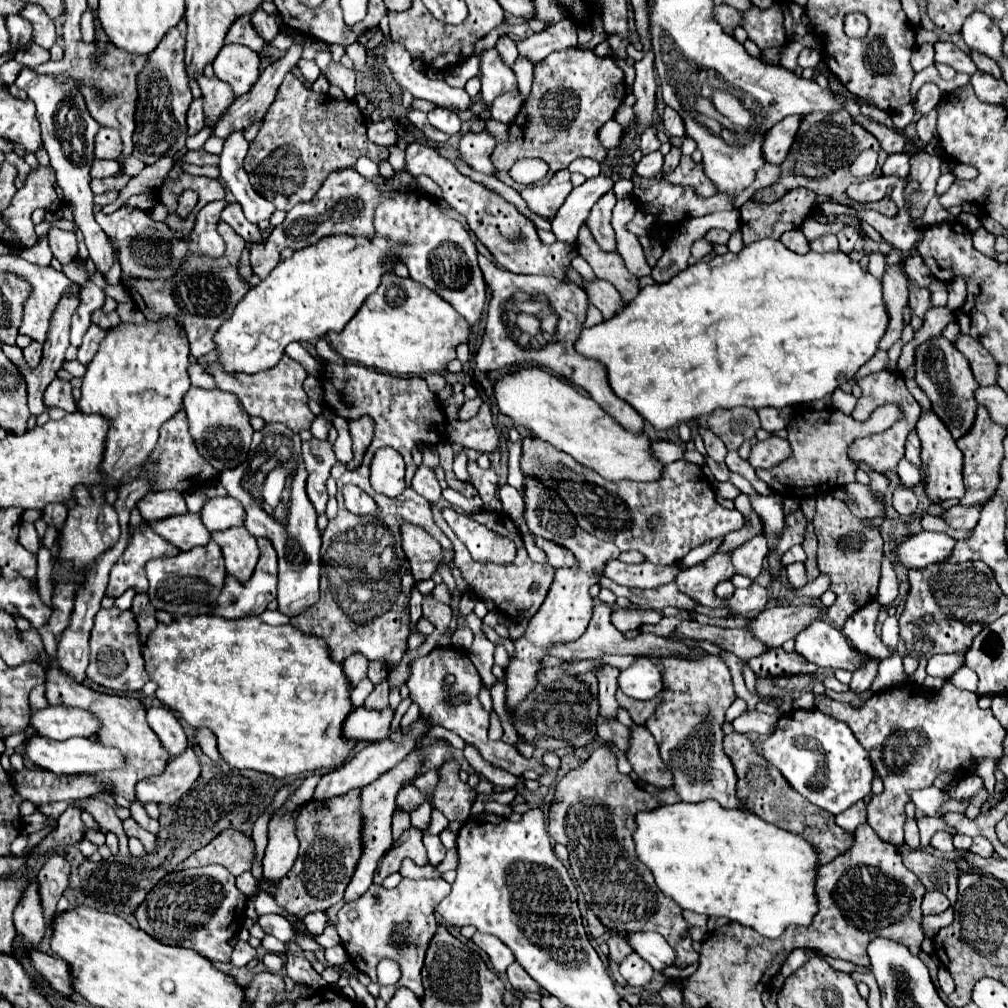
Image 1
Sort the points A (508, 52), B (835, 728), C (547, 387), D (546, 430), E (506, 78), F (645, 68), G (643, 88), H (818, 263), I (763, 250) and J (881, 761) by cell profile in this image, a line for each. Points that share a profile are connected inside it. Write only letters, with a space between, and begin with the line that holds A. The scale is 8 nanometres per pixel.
A
B
C D
E
F G
H I
J

